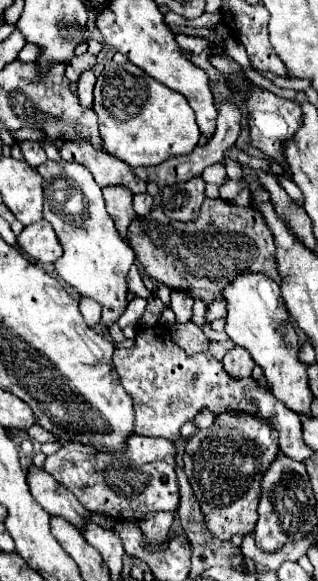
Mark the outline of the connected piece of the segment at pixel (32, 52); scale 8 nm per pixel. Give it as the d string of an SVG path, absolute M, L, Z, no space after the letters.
M26 44L24 50L20 52L18 60L22 60L22 62L34 62L34 60L38 60L38 56L40 56L40 48L36 44Z

